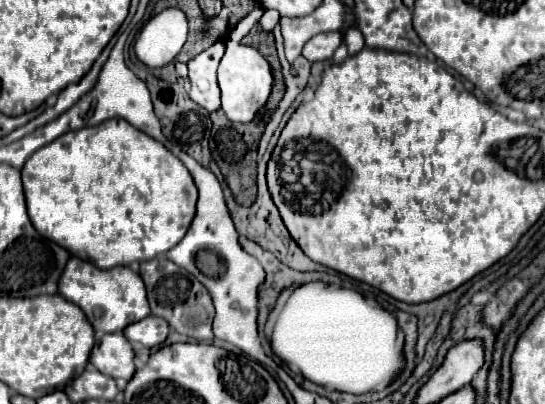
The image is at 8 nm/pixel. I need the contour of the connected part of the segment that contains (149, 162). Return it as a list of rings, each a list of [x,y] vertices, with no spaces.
[[[123,118],[67,132],[39,148],[21,168],[23,190],[27,190],[27,212],[35,230],[99,268],[129,266],[131,262],[153,260],[169,252],[187,234],[195,216],[197,188],[179,158],[161,142],[139,132]]]

